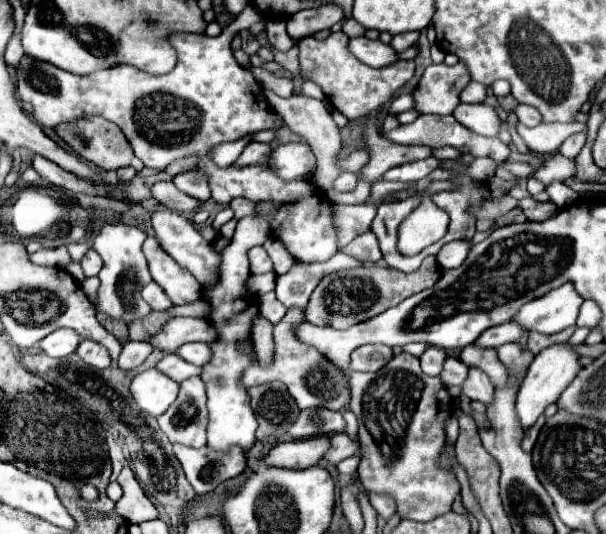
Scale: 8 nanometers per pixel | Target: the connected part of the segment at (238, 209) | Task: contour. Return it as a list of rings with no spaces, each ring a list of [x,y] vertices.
[[[236,198],[231,201],[229,208],[235,212],[235,218],[241,220],[243,216],[251,216],[255,212],[255,202],[251,202],[245,198]]]

